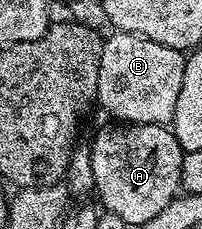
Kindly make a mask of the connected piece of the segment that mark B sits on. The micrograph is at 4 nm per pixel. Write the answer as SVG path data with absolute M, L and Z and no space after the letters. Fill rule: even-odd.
M115 31L103 41L103 54L99 61L99 78L96 82L96 102L121 123L159 124L166 126L173 120L175 104L183 83L183 69L186 56L184 52L159 45L143 35L129 31Z

